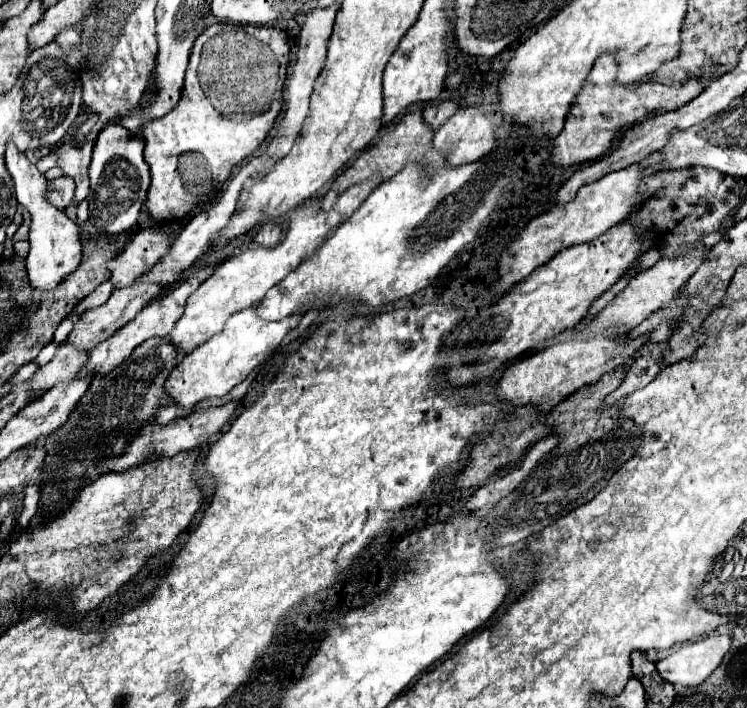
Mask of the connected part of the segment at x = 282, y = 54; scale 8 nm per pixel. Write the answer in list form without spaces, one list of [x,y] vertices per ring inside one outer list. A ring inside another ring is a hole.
[[[265,27],[265,31],[249,31],[253,39],[261,39],[261,43],[269,43],[273,47],[273,55],[277,55],[277,63],[281,63],[281,79],[285,79],[285,69],[289,61],[289,41],[287,33],[281,27]]]

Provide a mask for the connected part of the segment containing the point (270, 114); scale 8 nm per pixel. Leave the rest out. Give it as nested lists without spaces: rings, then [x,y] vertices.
[[[211,25],[201,31],[197,43],[193,43],[185,87],[181,89],[181,99],[177,107],[173,107],[171,115],[149,121],[147,125],[141,125],[139,131],[145,139],[145,161],[151,167],[147,209],[157,223],[183,219],[201,199],[217,193],[231,175],[231,169],[265,141],[281,109],[281,99],[273,99],[273,103],[269,103],[269,111],[261,111],[261,115],[253,115],[253,119],[245,119],[245,123],[233,123],[233,119],[225,119],[225,115],[209,103],[209,95],[205,95],[205,91],[201,91],[201,83],[197,83],[197,59],[201,59],[205,39],[209,39],[209,35],[217,35],[217,31],[221,31],[221,27]]]

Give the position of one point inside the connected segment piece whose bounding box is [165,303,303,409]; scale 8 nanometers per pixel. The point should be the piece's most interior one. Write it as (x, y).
(212, 370)

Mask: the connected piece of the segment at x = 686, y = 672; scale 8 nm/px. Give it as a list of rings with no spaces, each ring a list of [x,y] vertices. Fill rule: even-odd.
[[[707,635],[705,639],[697,639],[697,641],[681,645],[675,653],[657,661],[657,671],[659,671],[659,675],[663,675],[665,681],[669,681],[673,685],[697,687],[717,669],[717,665],[721,663],[721,659],[729,651],[729,647],[731,647],[731,637],[729,635]]]

